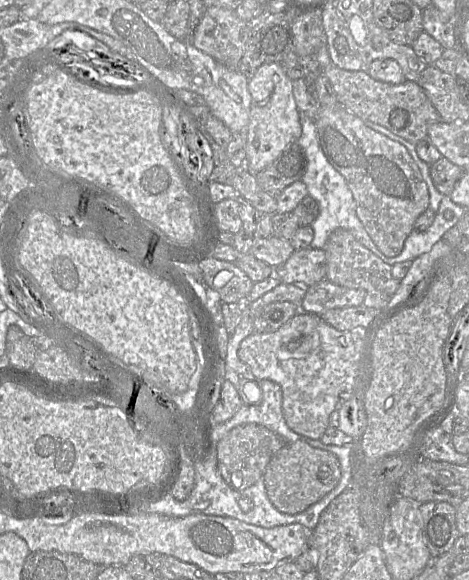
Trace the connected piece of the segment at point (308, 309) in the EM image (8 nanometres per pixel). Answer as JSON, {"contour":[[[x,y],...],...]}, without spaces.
{"contour":[[[324,279],[307,289],[299,304],[299,310],[303,313],[322,315],[330,309],[360,306],[365,295],[363,289],[339,286]]]}

